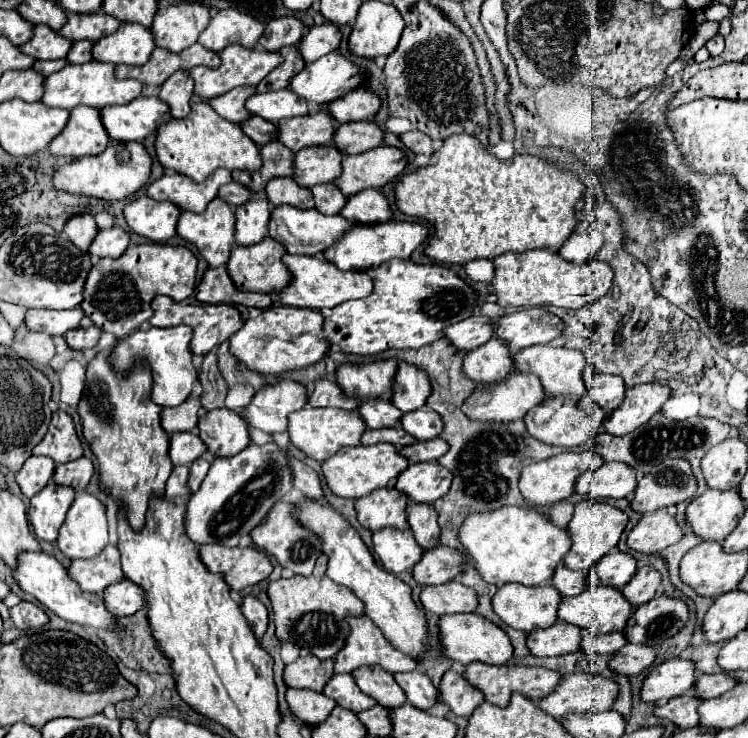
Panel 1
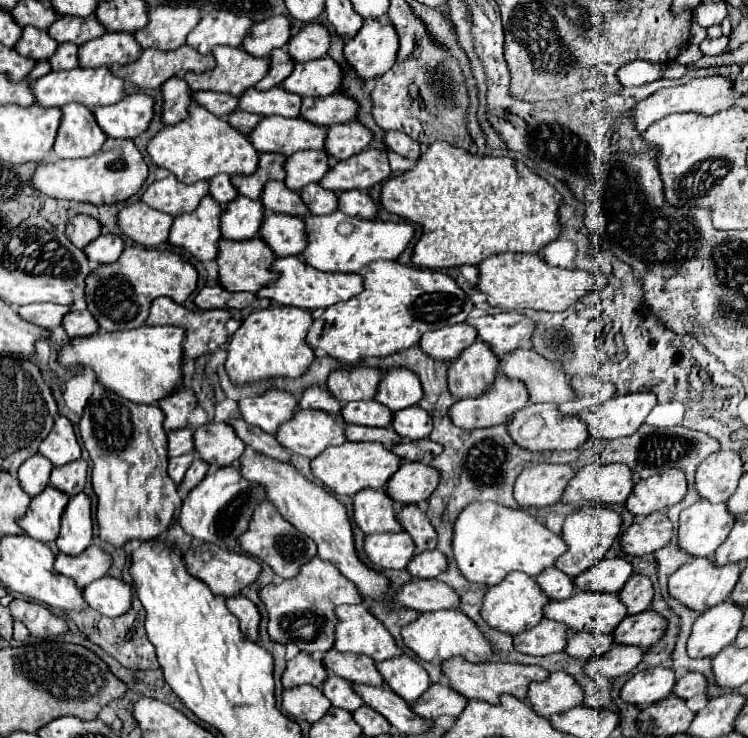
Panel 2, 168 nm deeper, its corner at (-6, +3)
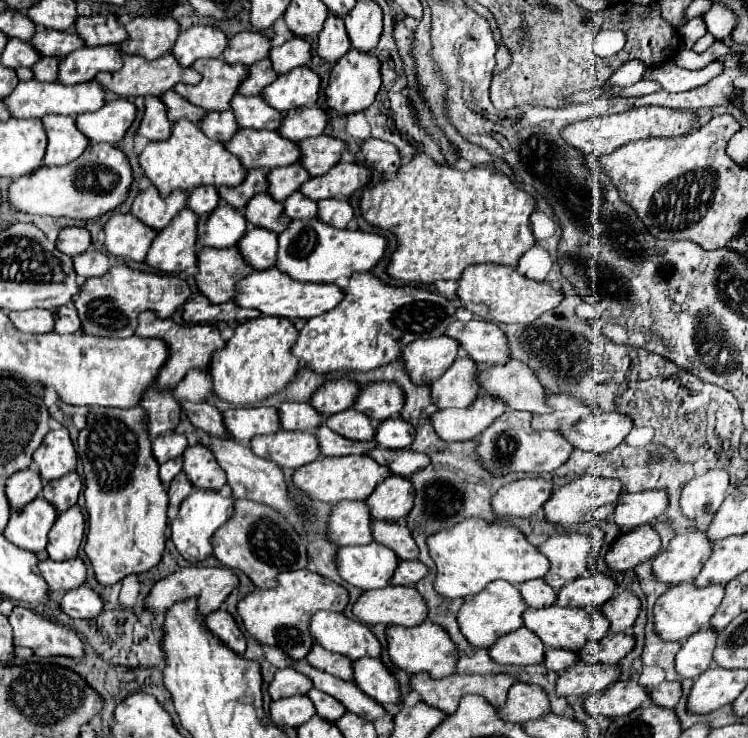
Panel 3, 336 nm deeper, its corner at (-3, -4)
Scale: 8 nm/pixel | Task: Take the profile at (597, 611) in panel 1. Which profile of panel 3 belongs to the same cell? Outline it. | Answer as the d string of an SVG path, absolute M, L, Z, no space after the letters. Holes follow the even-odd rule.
M548 606L548 608L526 608L522 614L524 626L532 630L548 648L564 648L564 650L576 650L582 648L588 640L600 640L608 632L608 620L600 616L600 612L594 614L594 620L588 610L582 608L560 608L560 606Z

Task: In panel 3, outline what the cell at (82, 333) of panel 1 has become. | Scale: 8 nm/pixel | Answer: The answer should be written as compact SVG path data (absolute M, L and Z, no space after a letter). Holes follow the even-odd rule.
M60 306L56 308L56 326L54 332L58 334L74 334L80 330L80 318L74 306Z

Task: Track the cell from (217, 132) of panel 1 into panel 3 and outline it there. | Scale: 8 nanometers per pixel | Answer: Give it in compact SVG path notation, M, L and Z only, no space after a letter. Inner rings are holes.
M178 120L172 126L172 134L164 142L148 142L146 148L138 156L140 168L144 170L144 176L156 186L160 196L168 196L172 190L188 190L196 186L238 186L246 172L222 142L214 142L204 132L200 132L198 124L192 124L188 120Z

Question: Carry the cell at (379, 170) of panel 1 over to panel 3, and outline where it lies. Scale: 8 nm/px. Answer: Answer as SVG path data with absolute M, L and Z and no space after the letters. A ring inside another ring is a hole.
M336 164L330 172L310 178L302 184L300 192L310 200L348 198L370 182L370 170L360 164Z

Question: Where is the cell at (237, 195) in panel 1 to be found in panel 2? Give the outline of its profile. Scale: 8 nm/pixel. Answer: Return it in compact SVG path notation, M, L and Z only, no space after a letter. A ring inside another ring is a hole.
M215 175L211 179L211 187L209 187L209 195L215 197L221 205L227 205L231 199L235 199L239 193L237 189L231 185L229 175Z

